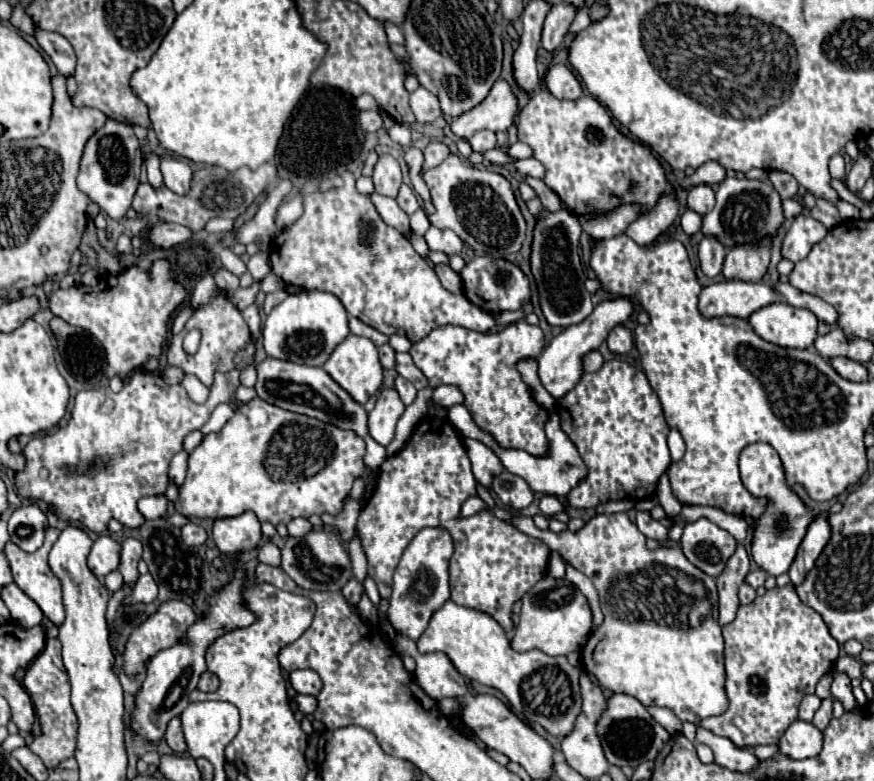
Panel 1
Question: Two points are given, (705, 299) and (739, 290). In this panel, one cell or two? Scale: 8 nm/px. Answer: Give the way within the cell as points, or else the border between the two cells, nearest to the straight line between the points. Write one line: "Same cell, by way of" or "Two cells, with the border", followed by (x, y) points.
Same cell, by way of (721, 291)

